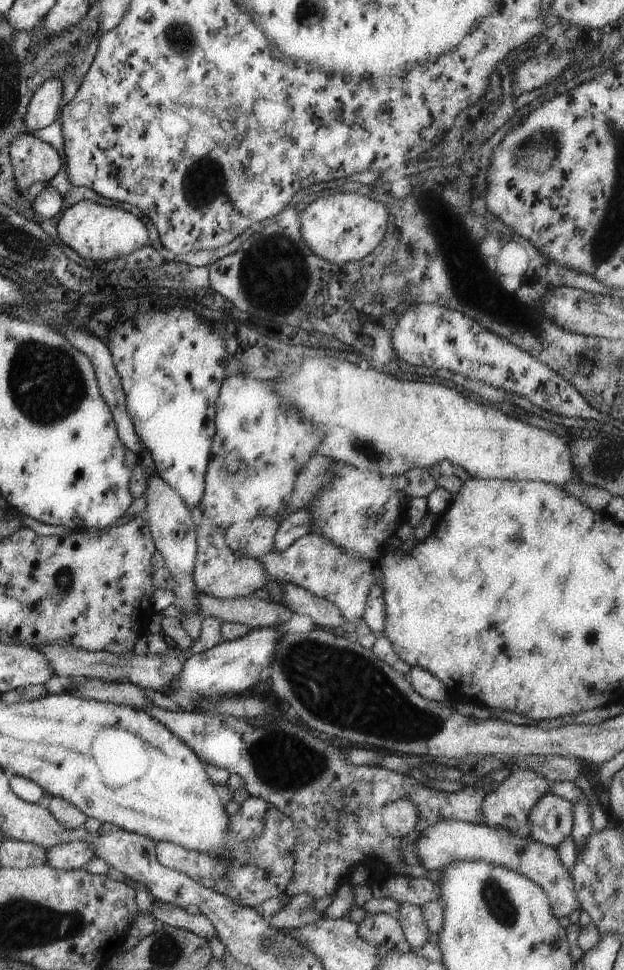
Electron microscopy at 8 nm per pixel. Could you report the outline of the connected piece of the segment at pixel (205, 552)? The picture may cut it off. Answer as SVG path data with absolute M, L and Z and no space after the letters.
M201 522L196 527L196 553L192 580L197 592L221 600L244 597L251 595L258 588L263 588L267 576L269 575L266 574L263 565L256 558L231 550L227 546L223 532L209 523Z

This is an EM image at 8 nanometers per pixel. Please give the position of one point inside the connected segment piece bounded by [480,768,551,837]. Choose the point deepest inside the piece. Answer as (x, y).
(506, 806)

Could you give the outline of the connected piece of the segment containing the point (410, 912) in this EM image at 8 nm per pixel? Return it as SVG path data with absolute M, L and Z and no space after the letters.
M398 903L398 910L395 912L397 922L411 950L427 943L425 939L429 932L425 926L421 911L421 908L416 905Z

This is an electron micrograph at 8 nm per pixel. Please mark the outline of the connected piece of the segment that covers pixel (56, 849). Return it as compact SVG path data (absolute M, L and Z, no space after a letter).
M83 842L59 843L45 848L44 864L55 870L81 869L94 855Z

